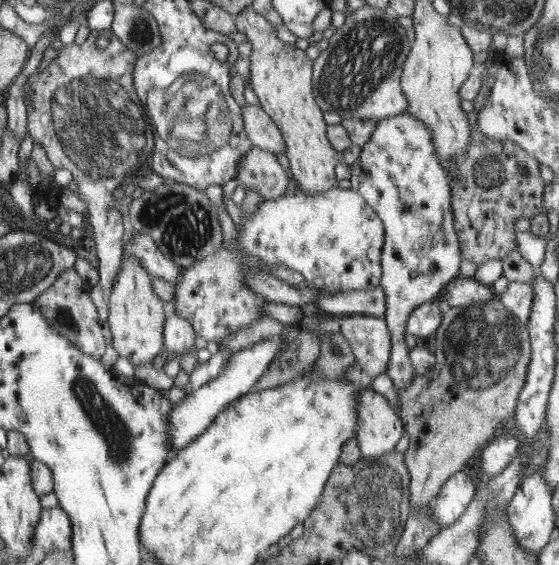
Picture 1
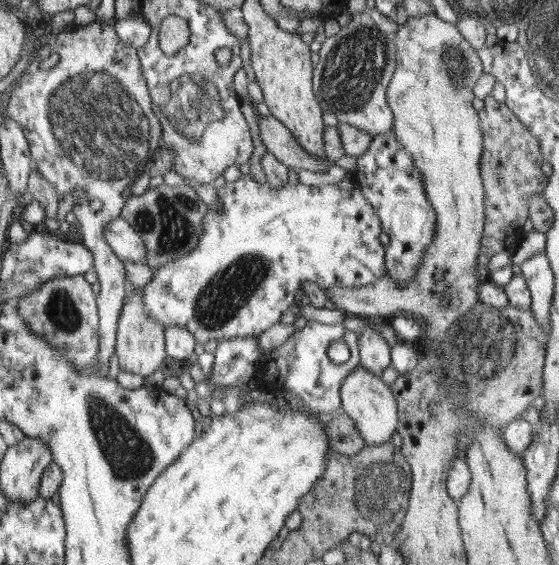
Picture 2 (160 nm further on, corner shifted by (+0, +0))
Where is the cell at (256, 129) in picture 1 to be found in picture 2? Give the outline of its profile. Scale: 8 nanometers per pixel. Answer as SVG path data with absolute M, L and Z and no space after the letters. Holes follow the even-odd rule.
M259 116L260 138L267 150L270 151L282 164L295 170L312 170L318 174L327 172L332 160L319 159L311 155L290 134L289 128L276 117Z

